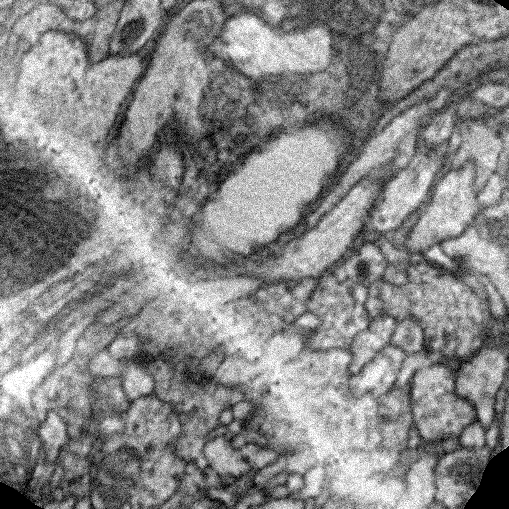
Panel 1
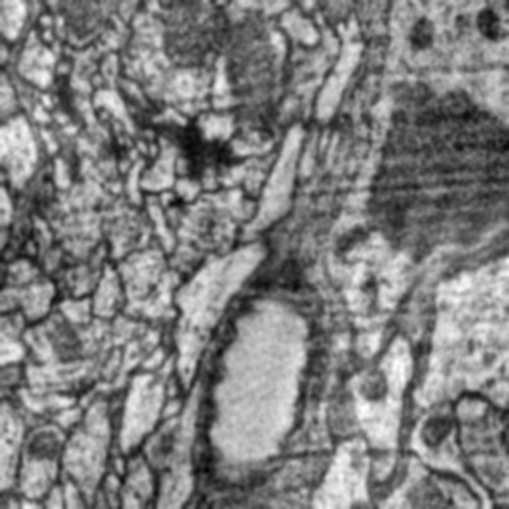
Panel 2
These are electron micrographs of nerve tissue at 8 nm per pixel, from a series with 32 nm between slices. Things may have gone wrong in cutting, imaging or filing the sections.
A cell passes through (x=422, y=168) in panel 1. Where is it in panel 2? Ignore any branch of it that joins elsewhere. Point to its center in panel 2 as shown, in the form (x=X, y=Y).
(x=144, y=399)

